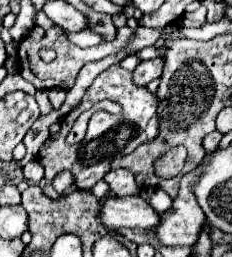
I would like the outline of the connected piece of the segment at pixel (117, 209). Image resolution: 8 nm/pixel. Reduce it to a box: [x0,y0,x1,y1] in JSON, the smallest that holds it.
[98,197,158,231]

